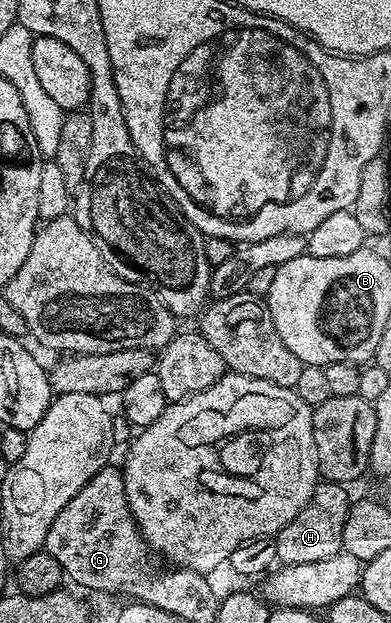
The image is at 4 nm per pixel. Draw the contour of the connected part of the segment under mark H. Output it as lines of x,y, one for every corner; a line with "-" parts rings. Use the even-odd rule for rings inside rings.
320,482
314,487
312,498
308,498
304,510
300,510
300,514
296,514
296,518
292,518
292,522
273,537
279,565
319,562
342,552
344,518
348,518
352,503
352,496
346,491
343,485
333,482

